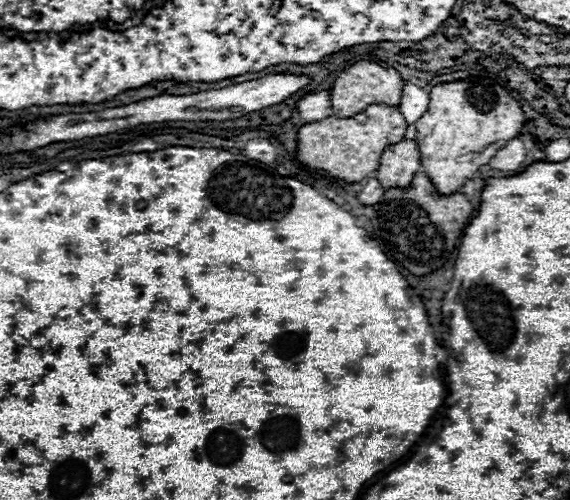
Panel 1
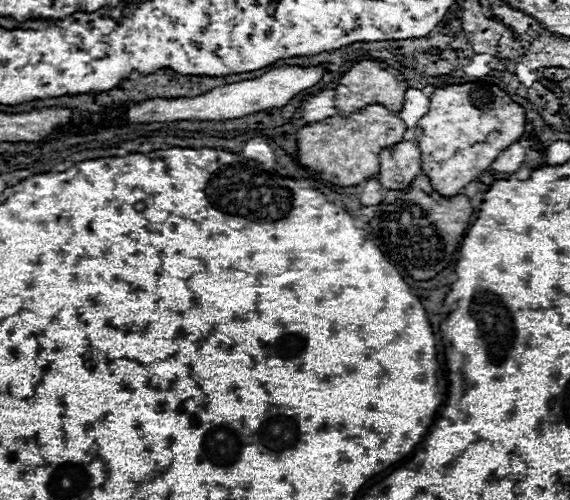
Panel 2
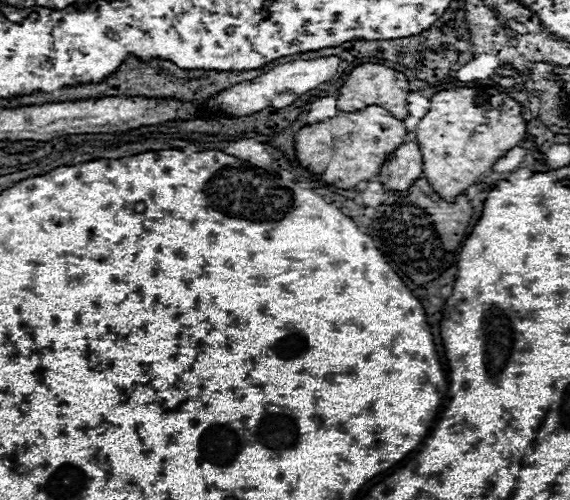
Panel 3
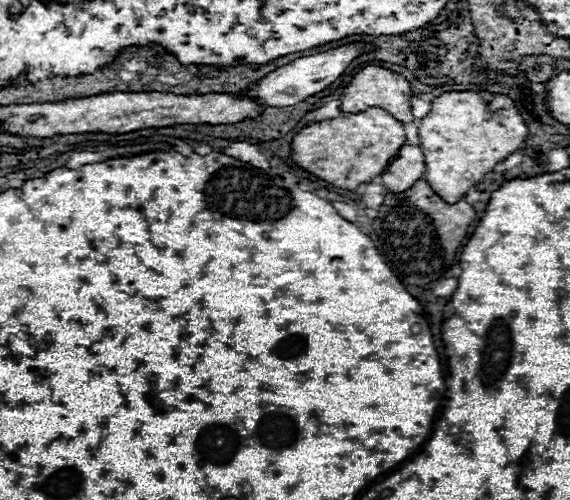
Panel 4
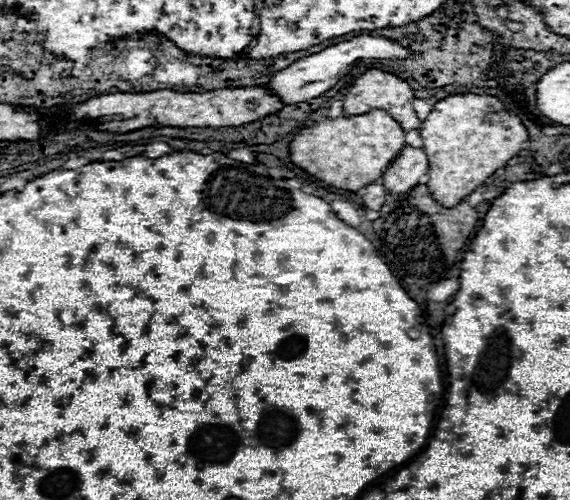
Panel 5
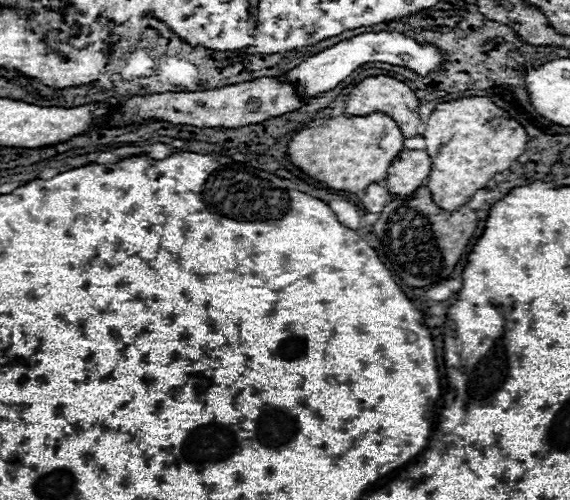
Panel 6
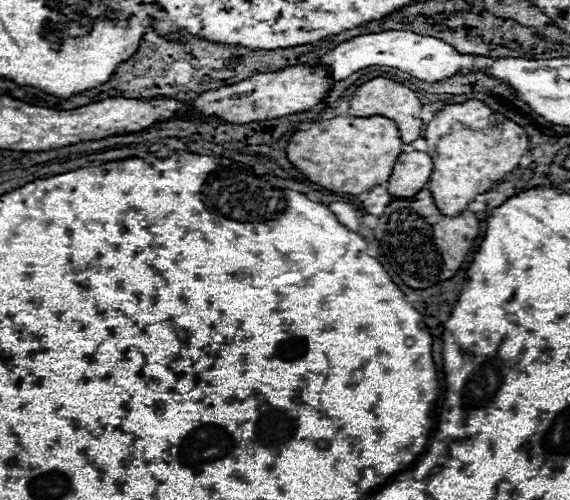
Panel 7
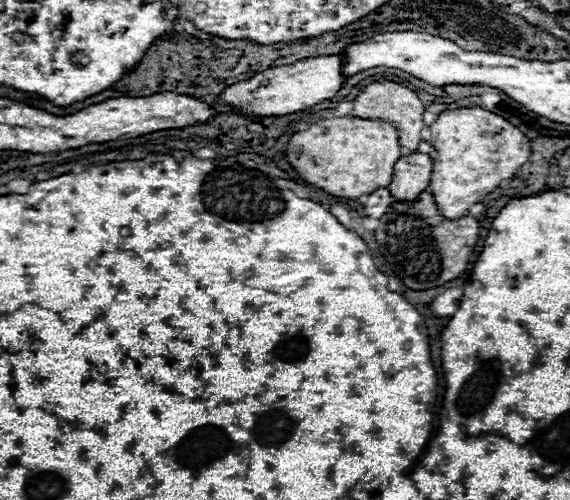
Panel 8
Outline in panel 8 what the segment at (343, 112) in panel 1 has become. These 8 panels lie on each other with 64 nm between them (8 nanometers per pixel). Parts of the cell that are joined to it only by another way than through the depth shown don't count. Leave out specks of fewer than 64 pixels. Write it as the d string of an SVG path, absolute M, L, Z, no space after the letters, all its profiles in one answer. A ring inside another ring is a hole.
M372 82L368 84L364 90L360 90L360 94L354 98L354 108L350 112L352 116L358 116L358 118L374 118L374 120L384 120L384 122L390 122L396 126L398 130L398 138L400 138L400 144L410 148L412 152L416 152L416 146L418 142L422 140L420 132L424 128L422 124L422 114L424 114L424 104L422 100L416 96L416 92L408 90L406 86L402 84L396 84L396 82Z

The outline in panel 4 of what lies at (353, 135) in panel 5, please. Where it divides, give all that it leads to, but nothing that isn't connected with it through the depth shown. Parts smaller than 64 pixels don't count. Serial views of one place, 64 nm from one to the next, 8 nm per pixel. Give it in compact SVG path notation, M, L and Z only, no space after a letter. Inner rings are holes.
M374 106L358 114L342 114L302 128L292 140L292 158L320 180L344 190L354 190L358 184L372 182L380 176L386 162L390 162L404 142L404 124L390 118L386 110Z

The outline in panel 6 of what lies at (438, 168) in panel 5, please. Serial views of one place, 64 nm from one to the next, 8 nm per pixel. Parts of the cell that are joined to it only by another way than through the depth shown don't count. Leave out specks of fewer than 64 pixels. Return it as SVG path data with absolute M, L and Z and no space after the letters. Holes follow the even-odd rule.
M468 96L438 104L426 122L422 138L432 158L432 172L426 186L432 200L446 212L466 204L474 196L472 192L484 188L494 174L508 170L526 150L528 142L524 126L484 96Z

